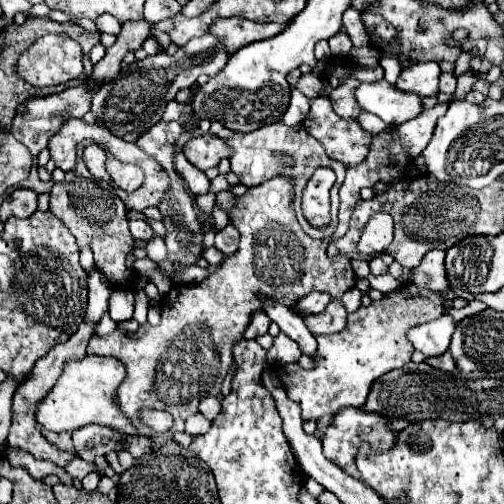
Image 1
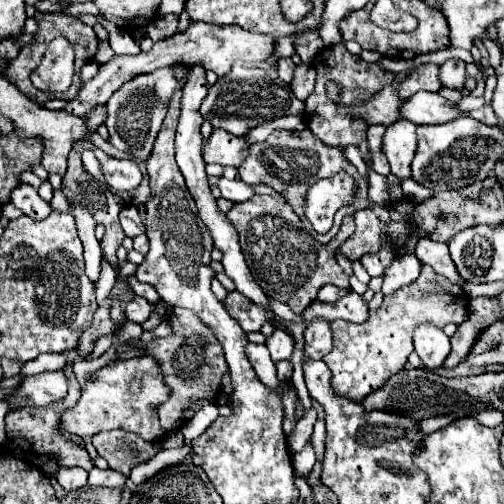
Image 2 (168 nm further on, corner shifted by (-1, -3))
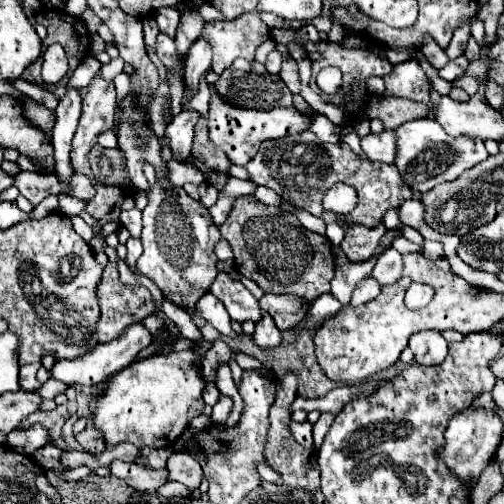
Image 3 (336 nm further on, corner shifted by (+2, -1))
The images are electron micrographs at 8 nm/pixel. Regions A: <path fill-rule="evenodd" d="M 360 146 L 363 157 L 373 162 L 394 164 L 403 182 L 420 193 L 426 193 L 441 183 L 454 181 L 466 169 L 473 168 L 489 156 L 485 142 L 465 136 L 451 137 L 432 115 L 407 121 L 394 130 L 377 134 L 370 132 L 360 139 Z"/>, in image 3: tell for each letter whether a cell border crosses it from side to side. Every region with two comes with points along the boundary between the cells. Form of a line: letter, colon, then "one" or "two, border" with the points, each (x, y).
A: two, border (393, 130), (393, 135), (396, 138), (396, 151), (393, 163)

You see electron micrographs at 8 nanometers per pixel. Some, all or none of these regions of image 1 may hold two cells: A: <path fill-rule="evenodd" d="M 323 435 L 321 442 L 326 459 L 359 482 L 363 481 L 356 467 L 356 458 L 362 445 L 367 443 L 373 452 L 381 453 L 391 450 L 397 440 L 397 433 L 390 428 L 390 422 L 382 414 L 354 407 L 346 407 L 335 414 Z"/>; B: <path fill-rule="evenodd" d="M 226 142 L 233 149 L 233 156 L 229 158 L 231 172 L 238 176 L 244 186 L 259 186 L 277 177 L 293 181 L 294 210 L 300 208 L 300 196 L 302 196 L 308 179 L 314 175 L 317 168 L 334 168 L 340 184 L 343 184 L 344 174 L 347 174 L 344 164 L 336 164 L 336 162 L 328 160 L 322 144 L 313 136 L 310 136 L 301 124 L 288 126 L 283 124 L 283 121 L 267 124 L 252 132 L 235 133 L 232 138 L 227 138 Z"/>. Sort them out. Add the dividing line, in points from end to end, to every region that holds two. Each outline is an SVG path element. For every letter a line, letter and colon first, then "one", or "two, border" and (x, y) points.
A: one
B: one

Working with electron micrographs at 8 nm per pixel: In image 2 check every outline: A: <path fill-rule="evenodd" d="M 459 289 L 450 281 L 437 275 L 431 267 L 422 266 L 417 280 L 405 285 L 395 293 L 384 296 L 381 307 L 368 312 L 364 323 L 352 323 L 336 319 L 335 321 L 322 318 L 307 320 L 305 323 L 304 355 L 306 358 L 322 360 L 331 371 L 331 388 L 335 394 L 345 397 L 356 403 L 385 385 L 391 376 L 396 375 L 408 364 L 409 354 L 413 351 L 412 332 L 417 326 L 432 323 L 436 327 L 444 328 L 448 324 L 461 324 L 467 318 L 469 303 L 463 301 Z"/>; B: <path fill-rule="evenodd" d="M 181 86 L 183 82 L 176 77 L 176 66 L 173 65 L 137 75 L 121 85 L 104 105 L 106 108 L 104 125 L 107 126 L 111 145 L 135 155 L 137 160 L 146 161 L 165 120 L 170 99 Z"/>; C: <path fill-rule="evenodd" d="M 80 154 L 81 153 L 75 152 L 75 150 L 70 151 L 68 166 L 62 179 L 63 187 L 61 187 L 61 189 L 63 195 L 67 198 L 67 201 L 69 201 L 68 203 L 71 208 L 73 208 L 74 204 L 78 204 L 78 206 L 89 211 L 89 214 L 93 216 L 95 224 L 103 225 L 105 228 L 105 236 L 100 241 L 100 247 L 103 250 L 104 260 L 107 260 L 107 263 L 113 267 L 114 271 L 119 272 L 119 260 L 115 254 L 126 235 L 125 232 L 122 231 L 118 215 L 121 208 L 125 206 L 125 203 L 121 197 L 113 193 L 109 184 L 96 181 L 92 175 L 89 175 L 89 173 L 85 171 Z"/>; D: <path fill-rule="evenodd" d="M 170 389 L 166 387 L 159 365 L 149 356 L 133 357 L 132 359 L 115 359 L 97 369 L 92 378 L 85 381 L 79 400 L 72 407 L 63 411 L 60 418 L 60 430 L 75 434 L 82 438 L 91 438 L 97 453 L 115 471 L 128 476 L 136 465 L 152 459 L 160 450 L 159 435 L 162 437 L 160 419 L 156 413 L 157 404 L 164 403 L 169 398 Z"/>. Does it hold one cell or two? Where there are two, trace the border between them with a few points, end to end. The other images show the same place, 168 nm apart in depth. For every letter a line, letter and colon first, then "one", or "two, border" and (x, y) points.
A: two, border (332, 322), (330, 325), (332, 344), (330, 350), (320, 359)
B: one
C: one
D: two, border (90, 437), (102, 430), (121, 429), (131, 431), (146, 440), (158, 443)

